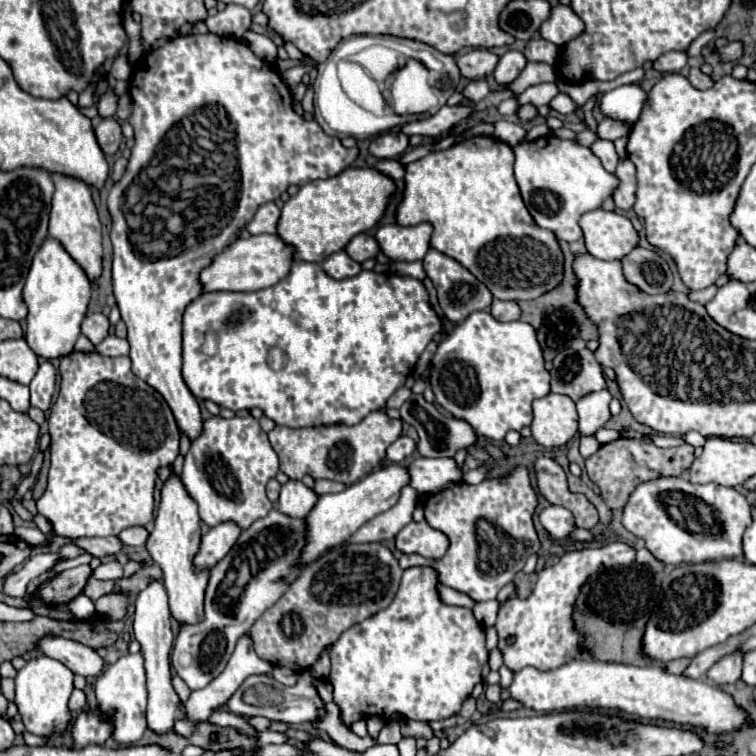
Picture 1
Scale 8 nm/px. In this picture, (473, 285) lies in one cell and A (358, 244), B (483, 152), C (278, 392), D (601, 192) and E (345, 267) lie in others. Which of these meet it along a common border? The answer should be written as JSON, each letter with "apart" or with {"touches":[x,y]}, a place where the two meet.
{"A":"apart","B":{"touches":[465,268]},"C":{"touches":[450,321]},"D":"apart","E":"apart"}

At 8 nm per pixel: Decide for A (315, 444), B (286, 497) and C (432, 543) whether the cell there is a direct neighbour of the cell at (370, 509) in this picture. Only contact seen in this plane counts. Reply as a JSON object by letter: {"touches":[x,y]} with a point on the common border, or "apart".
{"A":{"touches":[366,475]},"B":{"touches":[312,507]},"C":"apart"}

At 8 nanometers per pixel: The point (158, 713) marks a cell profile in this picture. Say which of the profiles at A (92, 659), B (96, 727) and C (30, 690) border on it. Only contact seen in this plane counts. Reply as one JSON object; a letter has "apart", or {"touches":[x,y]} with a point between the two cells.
{"A":"apart","B":"apart","C":"apart"}

